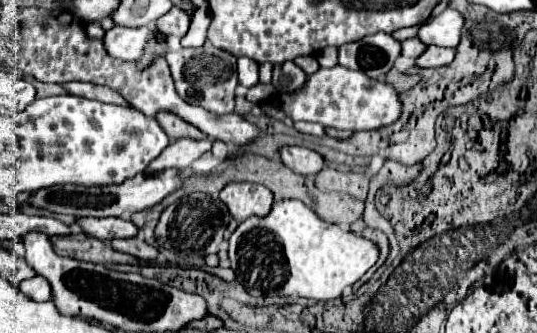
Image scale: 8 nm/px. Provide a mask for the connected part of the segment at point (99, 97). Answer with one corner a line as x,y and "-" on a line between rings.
65,83
63,85
71,95
79,95
79,97
87,97
87,99
95,99
95,101
103,101
103,103
115,103
115,105
125,105
131,107
131,103
127,103
117,91
111,91
109,87
101,87
101,85
93,85
93,83

